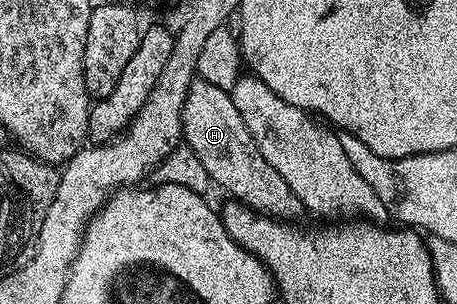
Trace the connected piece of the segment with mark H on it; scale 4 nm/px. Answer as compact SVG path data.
M196 77L185 96L182 141L196 153L210 181L220 186L234 201L276 220L299 220L305 214L303 201L281 180L281 175L261 156L261 148L249 136L241 112L237 112L228 91Z

